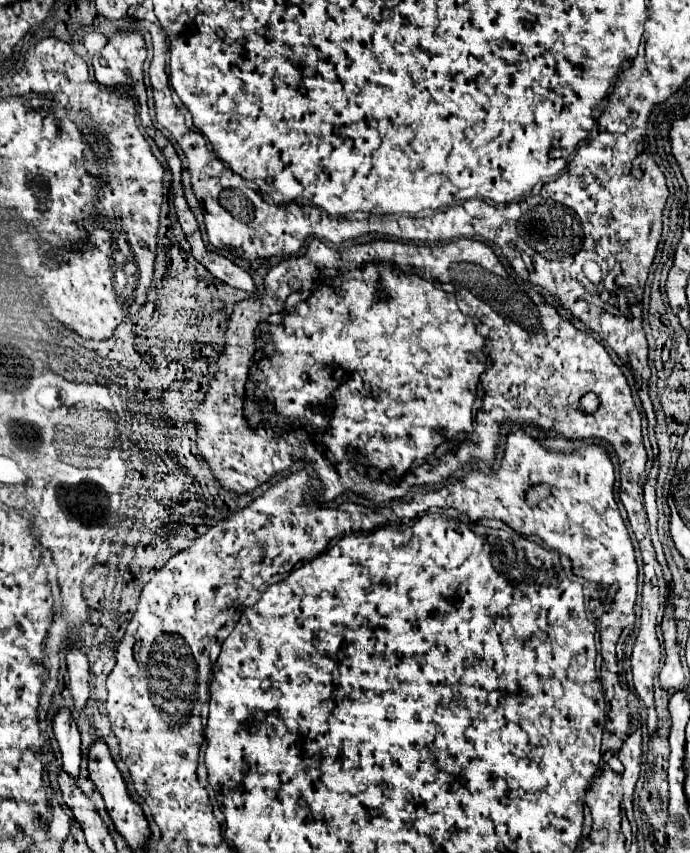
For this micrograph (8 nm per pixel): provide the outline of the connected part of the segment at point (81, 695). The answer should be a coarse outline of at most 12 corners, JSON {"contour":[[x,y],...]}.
{"contour":[[80,650],[66,654],[74,708],[86,706],[88,660]]}

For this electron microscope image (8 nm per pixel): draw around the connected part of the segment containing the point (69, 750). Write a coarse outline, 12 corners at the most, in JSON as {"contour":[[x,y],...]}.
{"contour":[[70,710],[54,716],[64,772],[80,776],[80,732]]}

